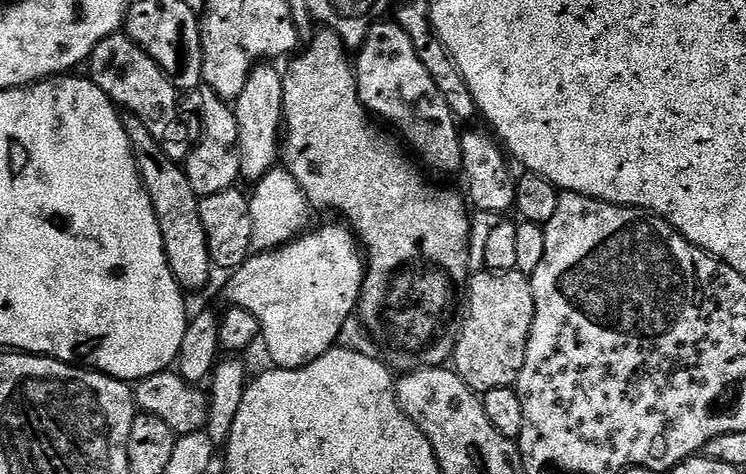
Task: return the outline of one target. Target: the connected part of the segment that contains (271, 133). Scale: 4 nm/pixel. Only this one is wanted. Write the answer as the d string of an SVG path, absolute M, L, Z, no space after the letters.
M268 62L252 69L242 94L234 102L237 120L237 142L240 157L241 181L263 180L277 167L282 156L282 121L284 118L284 78L281 69L271 68Z

